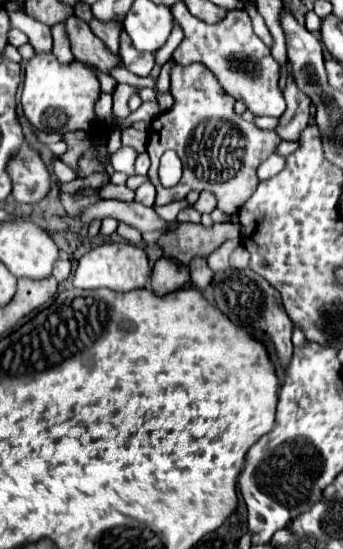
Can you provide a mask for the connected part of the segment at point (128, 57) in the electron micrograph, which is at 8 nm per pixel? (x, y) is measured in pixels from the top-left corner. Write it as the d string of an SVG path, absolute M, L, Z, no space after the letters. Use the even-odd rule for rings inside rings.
M126 32L120 34L120 58L122 62L126 62L126 70L130 70L136 76L148 76L154 68L154 56L132 48L132 42L128 40Z

